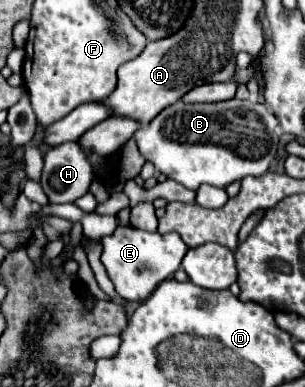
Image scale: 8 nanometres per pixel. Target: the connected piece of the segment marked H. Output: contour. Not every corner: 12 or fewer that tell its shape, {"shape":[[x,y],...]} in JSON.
{"shape":[[79,142],[45,154],[41,186],[51,204],[89,192],[93,168]]}

